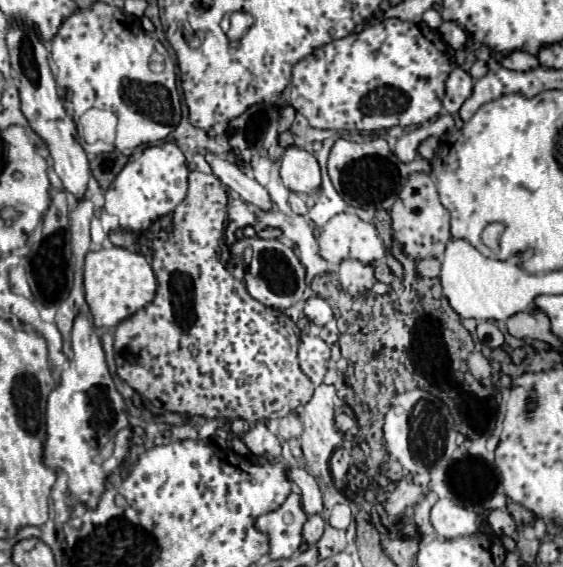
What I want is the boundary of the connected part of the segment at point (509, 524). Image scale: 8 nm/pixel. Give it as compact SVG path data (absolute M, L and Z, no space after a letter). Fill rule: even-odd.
M493 509L487 515L487 523L491 525L491 529L495 531L495 535L507 535L507 537L515 537L515 521L509 515L509 511L505 509Z

